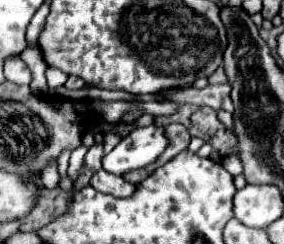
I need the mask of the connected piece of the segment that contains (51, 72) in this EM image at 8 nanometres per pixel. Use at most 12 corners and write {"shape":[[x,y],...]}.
{"shape":[[47,68],[49,88],[63,86],[67,74],[57,68]]}

